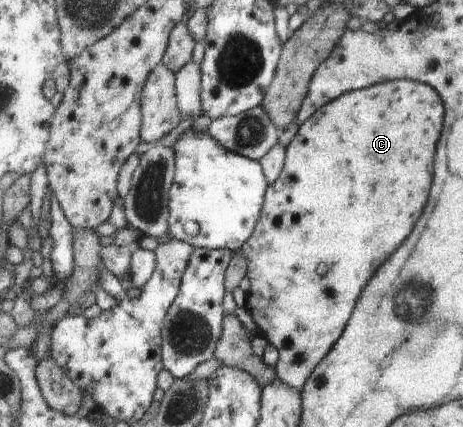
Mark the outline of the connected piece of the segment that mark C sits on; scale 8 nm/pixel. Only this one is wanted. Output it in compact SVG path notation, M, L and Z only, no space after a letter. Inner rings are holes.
M395 80L383 82L365 89L353 90L342 95L334 102L322 107L313 118L306 121L288 146L286 166L279 181L270 187L267 193L266 209L261 221L255 229L254 237L242 247L243 255L250 261L248 277L251 279L251 290L248 293L246 308L254 318L259 331L280 354L276 370L287 385L303 392L311 375L315 373L323 360L334 350L335 344L342 338L354 311L362 298L371 279L378 274L393 254L411 237L423 211L429 203L433 181L435 181L435 165L439 141L445 131L447 103L441 92L431 84L415 80Z

